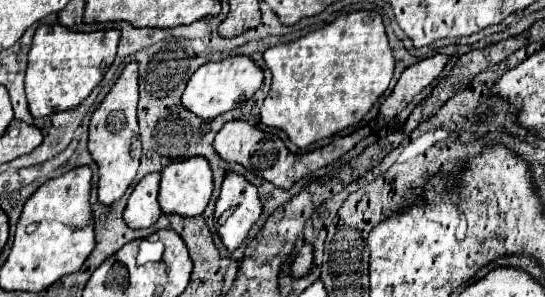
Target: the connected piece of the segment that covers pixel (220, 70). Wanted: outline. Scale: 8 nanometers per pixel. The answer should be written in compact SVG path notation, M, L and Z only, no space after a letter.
M230 56L222 62L208 62L190 76L182 94L182 104L186 110L200 116L202 120L212 120L252 98L252 94L262 86L262 80L262 70L248 56Z

